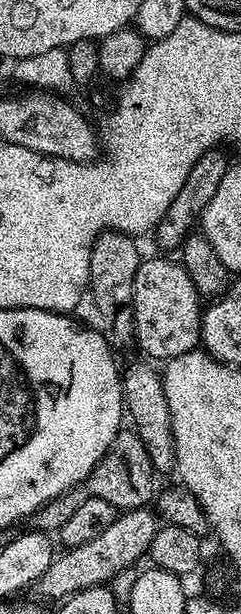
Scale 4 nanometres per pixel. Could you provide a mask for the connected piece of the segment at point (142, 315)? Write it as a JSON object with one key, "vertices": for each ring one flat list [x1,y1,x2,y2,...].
{"vertices":[[147,256,140,263,140,267,136,271,136,279,134,280,134,341,136,345,139,345,144,352,147,353,147,358,153,359,155,357,159,363,165,363,171,361,173,357,179,357,185,353,191,353,192,350,199,348,202,340,202,314,204,312,203,298,199,297,196,291,196,283,192,283,192,279,188,275,188,271,177,260,169,261,166,257,150,257]]}

